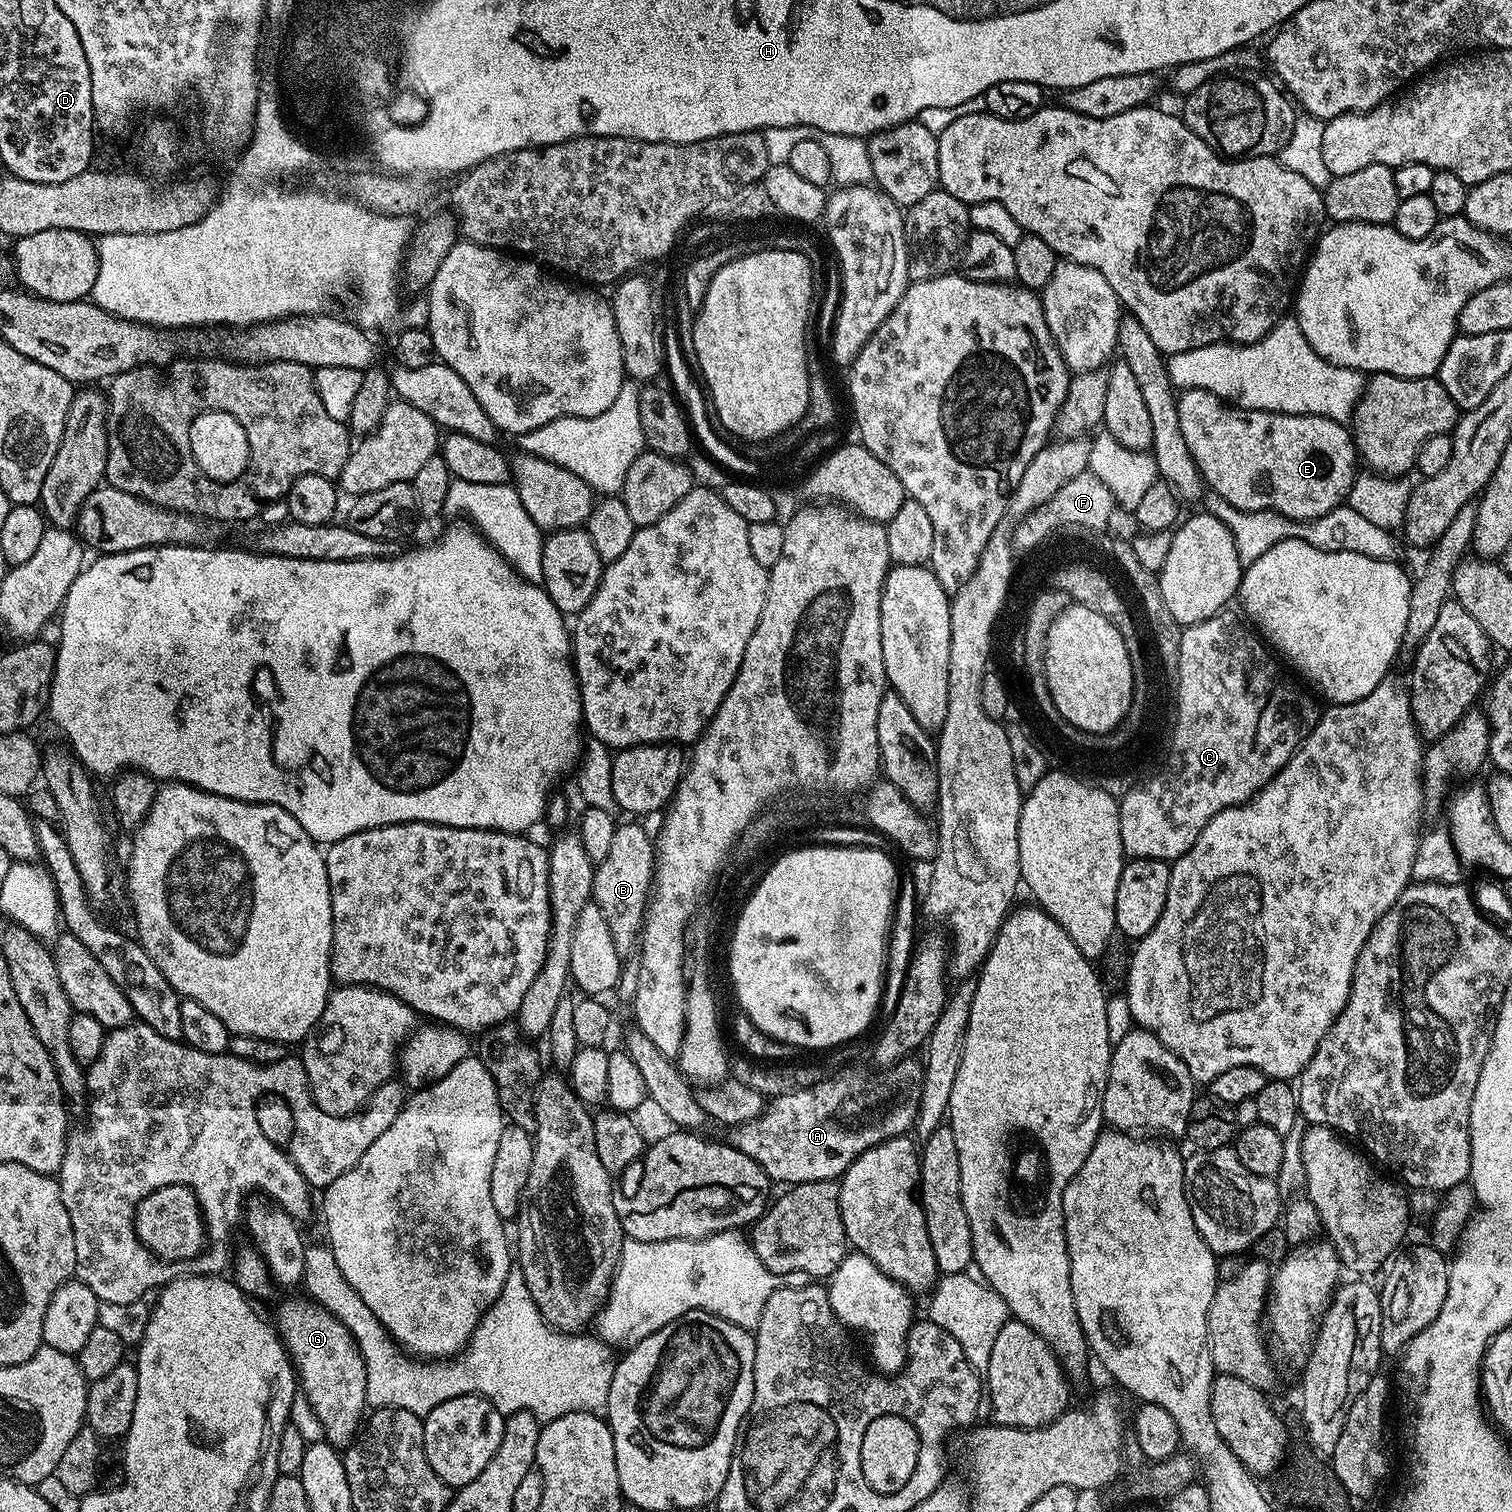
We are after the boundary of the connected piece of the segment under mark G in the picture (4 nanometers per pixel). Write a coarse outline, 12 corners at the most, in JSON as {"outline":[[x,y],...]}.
{"outline":[[284,1301],[276,1328],[317,1414],[344,1451],[367,1407],[352,1335],[320,1305]]}

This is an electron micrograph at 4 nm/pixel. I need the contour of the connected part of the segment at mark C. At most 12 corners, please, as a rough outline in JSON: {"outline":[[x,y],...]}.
{"outline":[[1243,619],[1181,634],[1165,776],[1118,800],[1122,846],[1177,860],[1317,722]]}

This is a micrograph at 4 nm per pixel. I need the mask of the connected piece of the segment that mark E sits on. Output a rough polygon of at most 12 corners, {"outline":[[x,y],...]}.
{"outline":[[1179,393],[1205,485],[1239,512],[1317,520],[1358,475],[1329,416]]}

